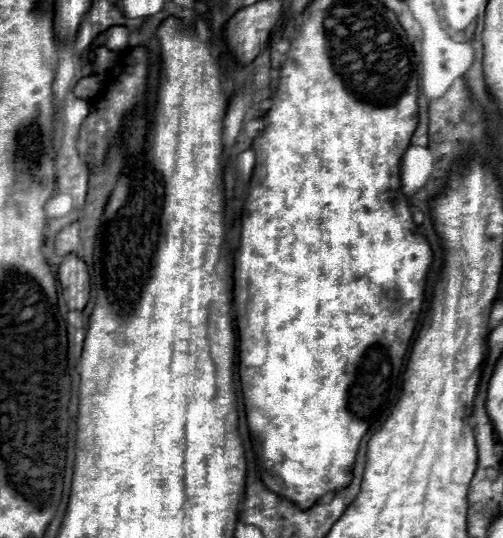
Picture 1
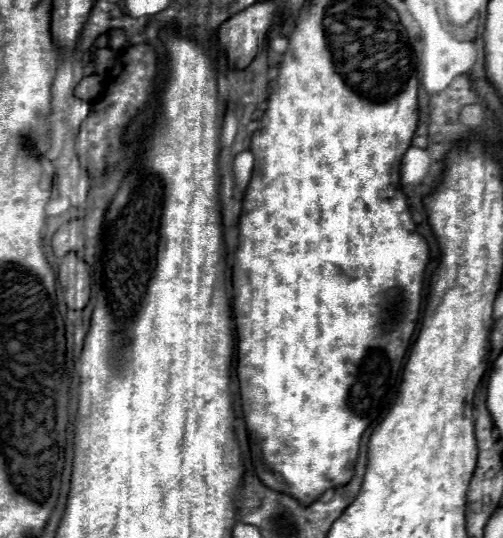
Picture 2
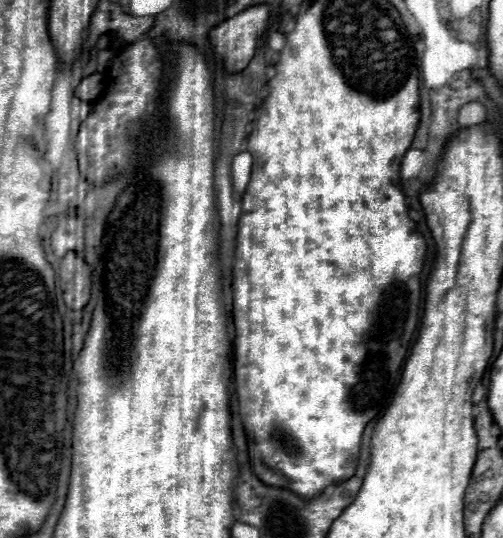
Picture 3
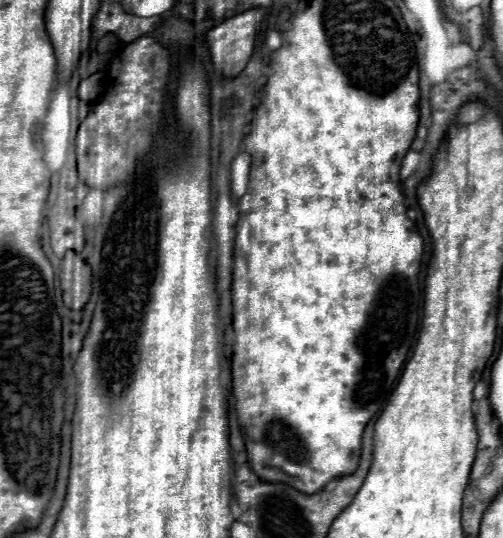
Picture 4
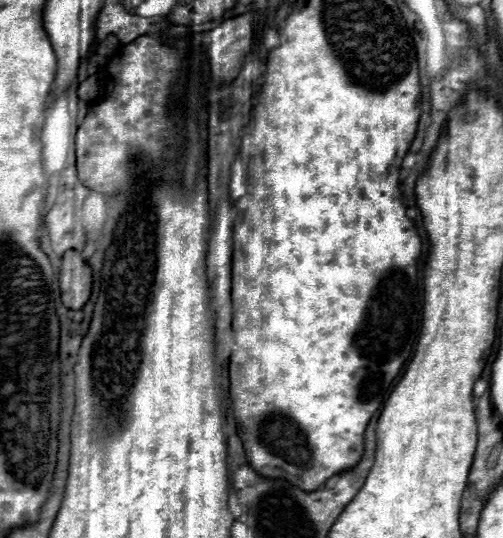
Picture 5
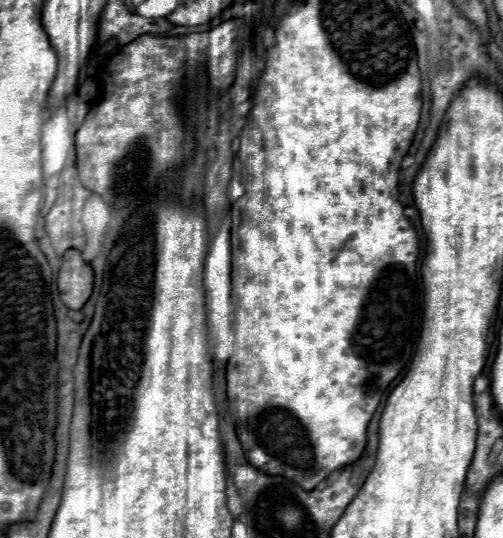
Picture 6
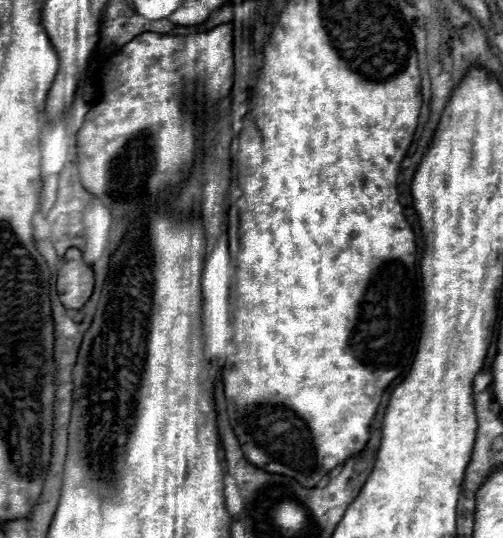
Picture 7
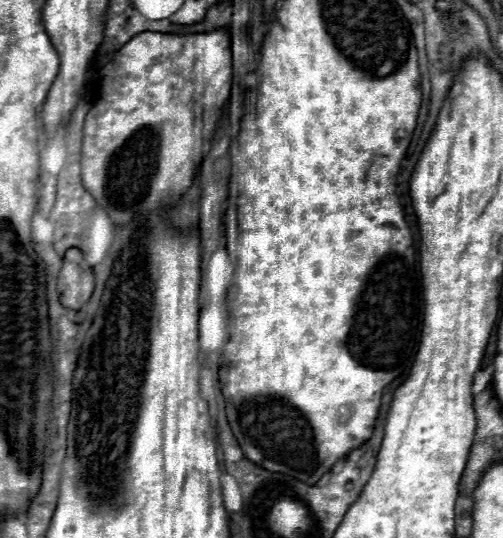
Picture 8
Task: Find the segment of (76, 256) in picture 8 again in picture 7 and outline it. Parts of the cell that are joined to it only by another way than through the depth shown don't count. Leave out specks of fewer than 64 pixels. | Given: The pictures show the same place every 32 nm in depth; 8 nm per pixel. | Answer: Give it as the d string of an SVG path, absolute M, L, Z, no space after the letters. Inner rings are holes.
M70 248L60 270L60 300L66 308L80 310L94 288L92 268L82 260L80 250Z

